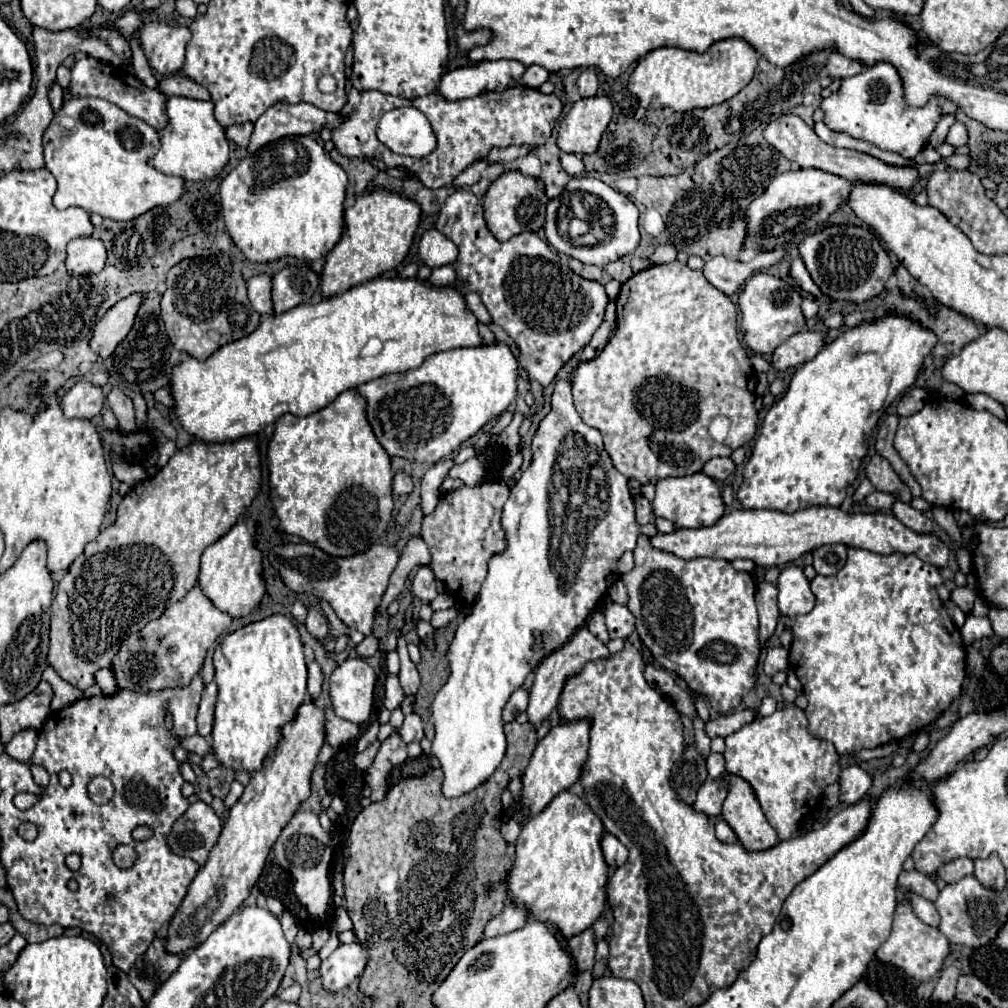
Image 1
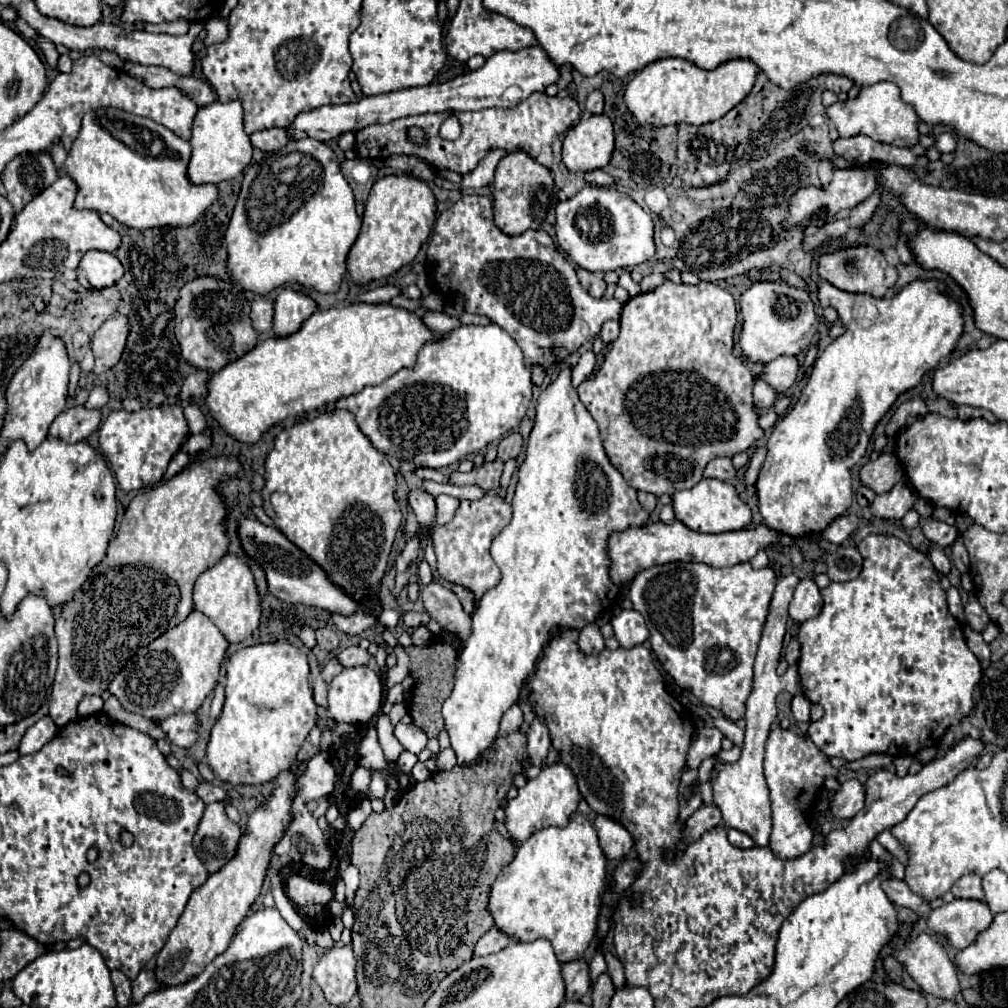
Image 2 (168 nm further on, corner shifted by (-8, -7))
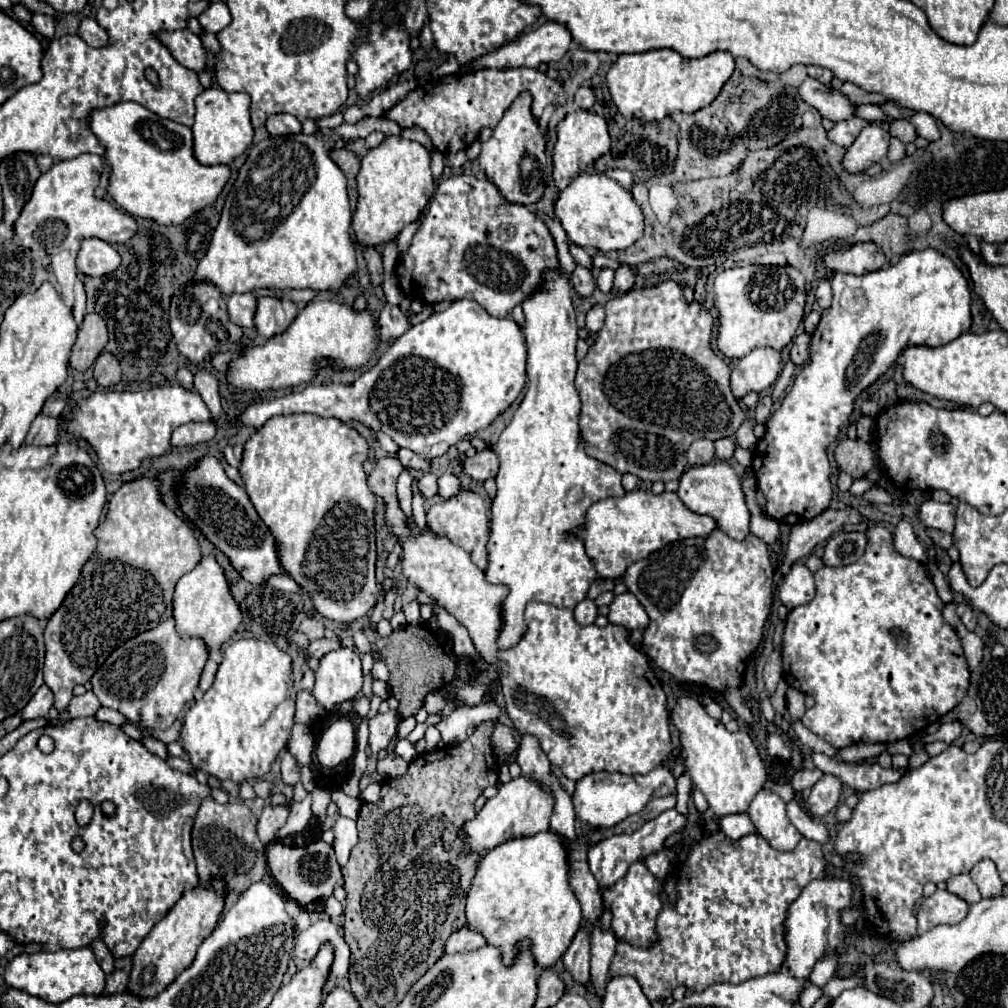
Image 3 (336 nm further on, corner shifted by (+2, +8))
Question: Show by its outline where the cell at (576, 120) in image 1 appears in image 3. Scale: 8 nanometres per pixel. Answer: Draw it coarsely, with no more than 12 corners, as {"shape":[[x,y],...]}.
{"shape":[[577,110],[557,124],[559,190],[611,146],[607,122]]}

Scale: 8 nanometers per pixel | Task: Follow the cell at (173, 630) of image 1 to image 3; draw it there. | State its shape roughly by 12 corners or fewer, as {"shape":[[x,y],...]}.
{"shape":[[169,618],[93,674],[101,706],[165,730],[193,700],[201,638]]}

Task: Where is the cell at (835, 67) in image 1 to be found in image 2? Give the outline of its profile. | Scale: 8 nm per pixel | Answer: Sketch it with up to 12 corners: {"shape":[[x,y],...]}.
{"shape":[[837,75],[825,77],[825,89],[847,93],[853,81]]}

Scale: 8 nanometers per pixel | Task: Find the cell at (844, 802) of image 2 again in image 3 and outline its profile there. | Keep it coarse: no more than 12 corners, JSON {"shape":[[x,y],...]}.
{"shape":[[823,776],[807,798],[813,816],[839,804],[843,782]]}

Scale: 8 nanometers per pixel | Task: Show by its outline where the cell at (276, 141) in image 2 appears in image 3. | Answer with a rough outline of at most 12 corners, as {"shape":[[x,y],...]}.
{"shape":[[289,114],[269,116],[265,128],[271,136],[301,132],[301,122]]}

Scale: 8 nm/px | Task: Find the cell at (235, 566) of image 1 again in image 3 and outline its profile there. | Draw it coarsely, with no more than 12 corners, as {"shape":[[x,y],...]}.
{"shape":[[215,556],[179,578],[181,636],[217,650],[243,616]]}

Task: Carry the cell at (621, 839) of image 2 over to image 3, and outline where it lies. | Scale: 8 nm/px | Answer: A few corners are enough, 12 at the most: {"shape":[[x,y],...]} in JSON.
{"shape":[[677,756],[641,776],[581,778],[575,814],[613,828],[651,798],[675,794]]}

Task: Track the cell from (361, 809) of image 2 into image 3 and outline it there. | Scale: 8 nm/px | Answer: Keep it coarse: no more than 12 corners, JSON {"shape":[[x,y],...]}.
{"shape":[[338,816],[335,822],[335,852],[343,868],[357,844],[355,822]]}

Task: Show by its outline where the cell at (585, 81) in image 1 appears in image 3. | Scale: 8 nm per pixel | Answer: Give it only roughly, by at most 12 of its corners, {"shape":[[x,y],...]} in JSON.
{"shape":[[581,86],[575,102],[581,108],[591,110],[595,102],[593,90]]}

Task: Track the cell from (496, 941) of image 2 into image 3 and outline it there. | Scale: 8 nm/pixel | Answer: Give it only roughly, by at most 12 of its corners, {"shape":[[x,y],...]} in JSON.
{"shape":[[463,926],[445,942],[445,954],[485,946],[481,932]]}

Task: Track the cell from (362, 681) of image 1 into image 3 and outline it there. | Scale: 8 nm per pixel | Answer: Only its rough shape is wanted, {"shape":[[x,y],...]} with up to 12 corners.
{"shape":[[349,648],[319,660],[313,696],[323,708],[359,698],[363,668]]}

